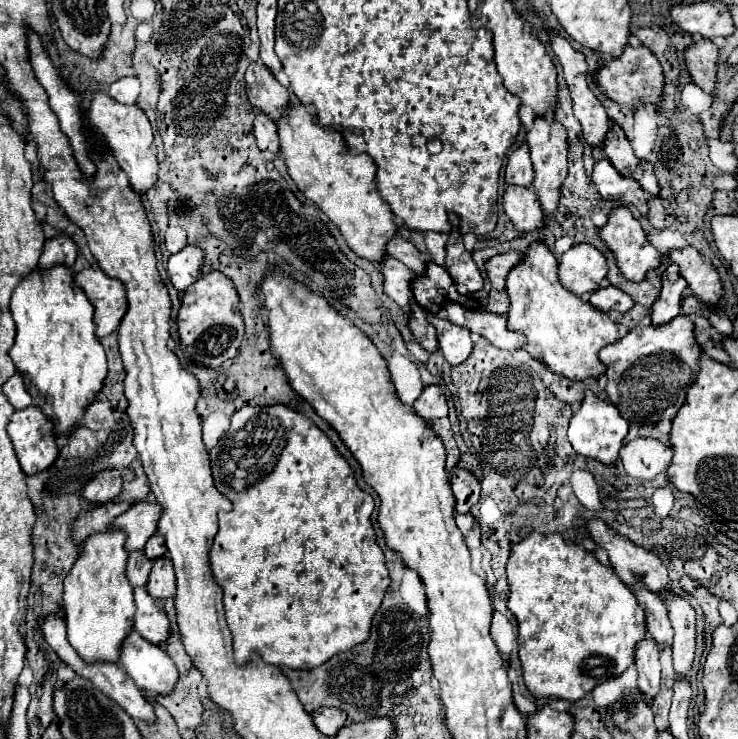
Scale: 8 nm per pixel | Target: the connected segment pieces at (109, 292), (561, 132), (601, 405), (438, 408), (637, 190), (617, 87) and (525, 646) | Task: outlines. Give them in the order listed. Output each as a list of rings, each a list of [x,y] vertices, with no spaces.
[[[82,269],[76,273],[76,285],[82,287],[94,305],[96,335],[106,337],[118,329],[126,309],[126,289],[120,279],[108,277],[100,269]]]
[[[536,115],[532,127],[526,133],[526,143],[530,147],[530,155],[532,155],[532,163],[534,163],[534,187],[538,191],[538,201],[544,209],[544,213],[552,213],[558,207],[558,197],[560,197],[560,185],[566,179],[566,171],[568,171],[568,135],[566,135],[566,127],[556,121],[556,119],[548,119],[544,115]]]
[[[586,391],[582,405],[570,419],[570,427],[568,427],[568,441],[574,447],[574,451],[578,455],[592,457],[592,459],[598,459],[598,461],[610,465],[618,459],[620,447],[622,447],[622,441],[626,435],[628,435],[628,421],[620,417],[616,407],[610,401],[594,395],[592,391]]]
[[[428,385],[420,393],[420,397],[414,401],[414,411],[424,417],[426,421],[436,419],[436,417],[446,417],[448,415],[448,405],[446,405],[446,395],[440,385]]]
[[[602,159],[594,165],[594,173],[592,173],[592,183],[596,185],[598,193],[604,199],[610,201],[620,201],[624,197],[628,197],[628,205],[634,205],[636,209],[642,209],[642,187],[628,179],[622,177],[608,159]]]
[[[626,47],[624,49],[624,57],[620,59],[606,59],[600,65],[600,71],[596,75],[596,83],[598,89],[612,101],[628,107],[628,109],[636,109],[640,103],[652,103],[658,105],[662,99],[662,91],[664,91],[664,75],[662,75],[662,65],[656,59],[656,55],[646,49],[646,47]]]
[[[530,533],[526,539],[522,539],[518,545],[512,547],[510,551],[510,559],[506,563],[506,573],[508,573],[508,583],[510,583],[510,597],[508,597],[508,609],[512,611],[512,615],[516,615],[518,621],[518,643],[520,643],[520,661],[522,661],[522,673],[524,673],[524,683],[528,687],[528,691],[532,693],[532,697],[542,699],[542,697],[556,697],[556,699],[568,699],[568,701],[578,701],[584,695],[588,695],[596,685],[614,679],[618,675],[622,675],[632,663],[634,663],[634,651],[636,651],[636,643],[640,643],[646,635],[646,617],[644,617],[644,609],[638,605],[636,597],[632,595],[632,591],[628,591],[628,587],[624,587],[624,583],[620,583],[620,577],[616,575],[616,571],[608,565],[602,565],[592,551],[584,549],[582,545],[576,543],[566,543],[564,537],[560,533],[550,533],[550,535],[542,535],[542,533]]]

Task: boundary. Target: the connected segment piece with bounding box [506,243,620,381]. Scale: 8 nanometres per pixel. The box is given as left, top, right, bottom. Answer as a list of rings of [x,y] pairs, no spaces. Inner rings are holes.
[[[532,243],[524,261],[508,275],[506,291],[510,295],[510,309],[506,313],[508,327],[526,335],[528,345],[524,349],[534,359],[572,381],[600,377],[606,371],[604,363],[598,359],[598,351],[620,339],[618,325],[610,315],[596,311],[588,301],[572,295],[560,285],[558,261],[544,243]]]

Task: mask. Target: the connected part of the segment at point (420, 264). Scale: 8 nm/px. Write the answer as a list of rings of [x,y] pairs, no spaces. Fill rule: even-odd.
[[[396,235],[390,243],[388,243],[388,255],[396,257],[398,261],[402,261],[410,271],[414,271],[418,277],[422,277],[426,273],[426,261],[420,255],[420,251],[408,243],[402,235]]]

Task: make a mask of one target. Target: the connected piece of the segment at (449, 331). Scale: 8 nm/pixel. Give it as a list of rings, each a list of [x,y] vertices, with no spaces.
[[[432,313],[428,315],[428,321],[436,327],[440,351],[444,353],[444,357],[450,365],[460,365],[462,361],[466,361],[470,357],[474,343],[470,339],[468,329],[448,323],[448,319],[440,319],[438,315],[432,315]]]

